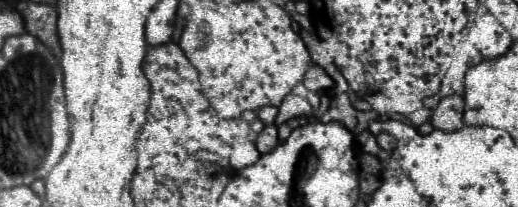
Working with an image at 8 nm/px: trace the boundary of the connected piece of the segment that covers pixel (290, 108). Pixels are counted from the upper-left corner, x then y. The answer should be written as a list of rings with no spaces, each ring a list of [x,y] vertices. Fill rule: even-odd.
[[[285,97],[283,103],[279,105],[279,115],[275,119],[275,125],[281,125],[285,121],[289,121],[291,117],[299,117],[299,115],[311,115],[311,105],[307,103],[307,99],[303,97]]]

